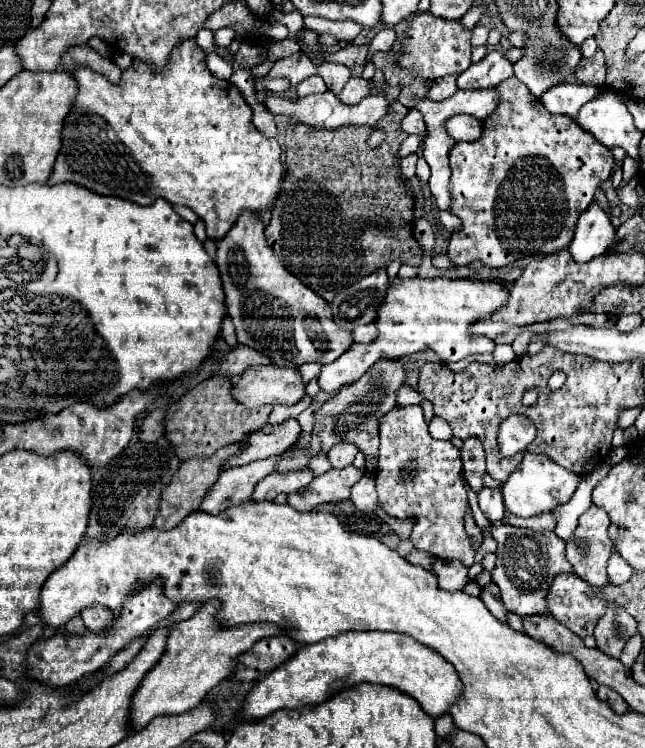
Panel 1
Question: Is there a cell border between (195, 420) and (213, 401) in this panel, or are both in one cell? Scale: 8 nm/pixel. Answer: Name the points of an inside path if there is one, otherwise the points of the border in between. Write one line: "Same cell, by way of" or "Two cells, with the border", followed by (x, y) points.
Same cell, by way of (206, 412)

